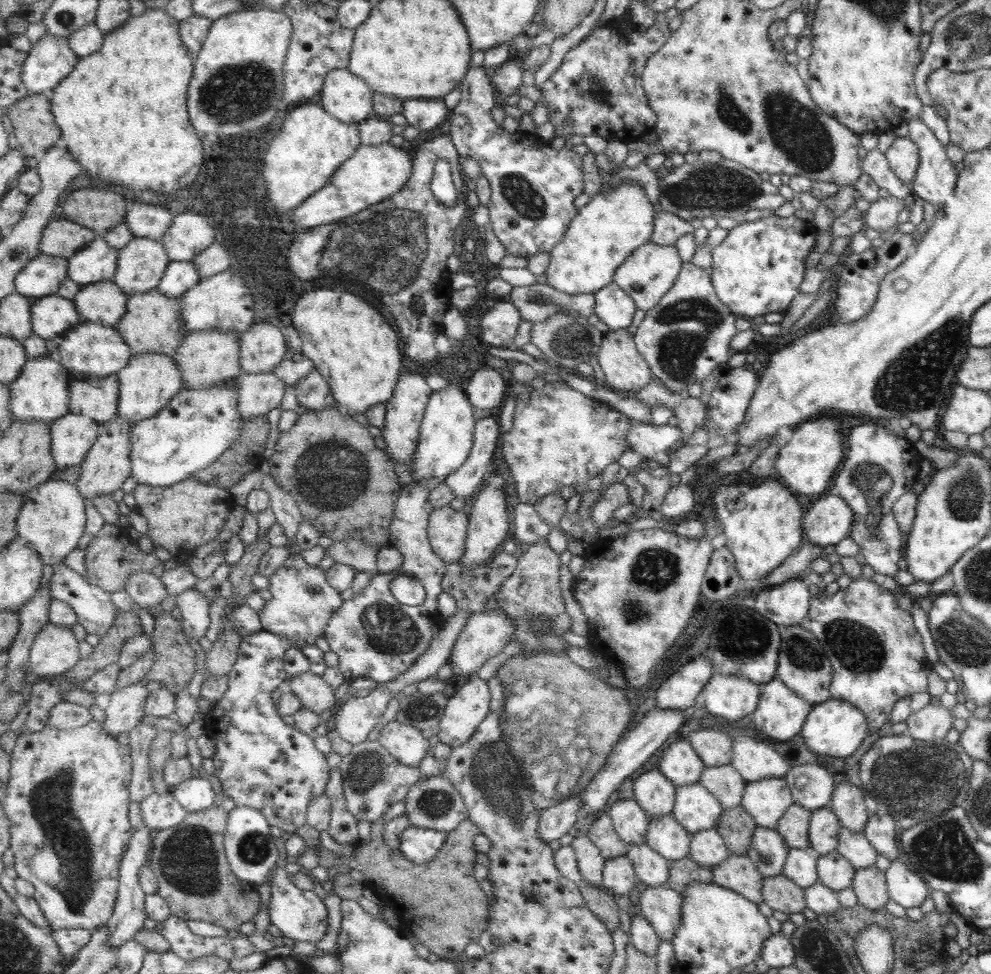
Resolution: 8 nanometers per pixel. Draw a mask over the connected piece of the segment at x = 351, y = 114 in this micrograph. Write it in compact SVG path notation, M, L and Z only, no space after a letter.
M348 68L327 74L320 100L327 112L346 123L360 123L375 115L374 89Z

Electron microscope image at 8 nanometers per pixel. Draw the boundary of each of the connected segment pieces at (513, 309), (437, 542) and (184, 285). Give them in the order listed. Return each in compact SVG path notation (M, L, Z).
M497 299L481 320L482 338L487 345L515 348L521 311L509 299Z
M450 505L435 507L430 516L428 536L432 550L446 563L461 560L466 553L470 516Z
M171 261L166 274L158 289L171 298L180 299L188 290L191 290L202 278L197 267L191 261Z

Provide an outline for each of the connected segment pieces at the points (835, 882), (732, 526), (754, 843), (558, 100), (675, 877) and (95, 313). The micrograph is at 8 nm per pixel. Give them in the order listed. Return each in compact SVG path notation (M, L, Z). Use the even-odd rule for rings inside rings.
M835 850L816 857L816 876L818 883L823 884L823 886L835 892L845 890L845 888L851 888L854 869L848 860L845 860Z
M776 477L747 484L719 485L711 492L715 520L727 539L724 547L733 555L735 570L742 580L756 584L801 544L801 508Z
M756 826L746 856L757 866L762 878L782 874L788 846L776 830Z
M623 17L595 27L567 52L560 67L540 87L544 92L541 103L548 110L554 136L598 134L608 141L621 140L629 144L655 130L658 113L650 105L642 82L647 61L661 51L672 35L669 21L655 21L643 32L633 28L629 34L627 23ZM568 118L574 122L569 127L564 123Z
M690 856L686 859L671 861L671 876L666 887L682 894L687 890L689 884L695 884L695 882L705 882L705 884L713 883L710 870L705 870L703 866L699 866Z
M114 281L82 285L74 303L83 318L115 327L128 311L128 294Z

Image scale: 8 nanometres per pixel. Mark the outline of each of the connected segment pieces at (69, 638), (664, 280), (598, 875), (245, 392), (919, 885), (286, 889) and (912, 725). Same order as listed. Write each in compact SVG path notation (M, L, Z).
M49 622L36 636L30 660L35 679L63 676L81 660L79 642L70 627Z
M650 240L639 247L614 276L617 283L629 296L634 297L638 308L644 312L651 310L674 287L679 273L682 271L683 261L676 246L670 244L655 244Z
M588 834L573 838L571 844L576 850L582 876L591 885L604 888L606 858L602 855L601 849L589 838Z
M242 371L235 379L235 388L243 420L268 415L271 410L279 408L287 390L285 387L286 382L274 372L251 374Z
M898 859L890 861L884 880L888 898L903 909L919 907L930 893L925 882Z
M277 868L269 882L271 887L271 898L269 904L269 917L272 925L277 927L286 938L293 941L317 943L327 934L329 918L327 908L323 900L313 891L303 891L295 887L293 881L284 868Z
M927 704L923 708L912 712L905 720L905 734L917 740L930 741L944 738L951 728L954 718L950 711L940 705Z

